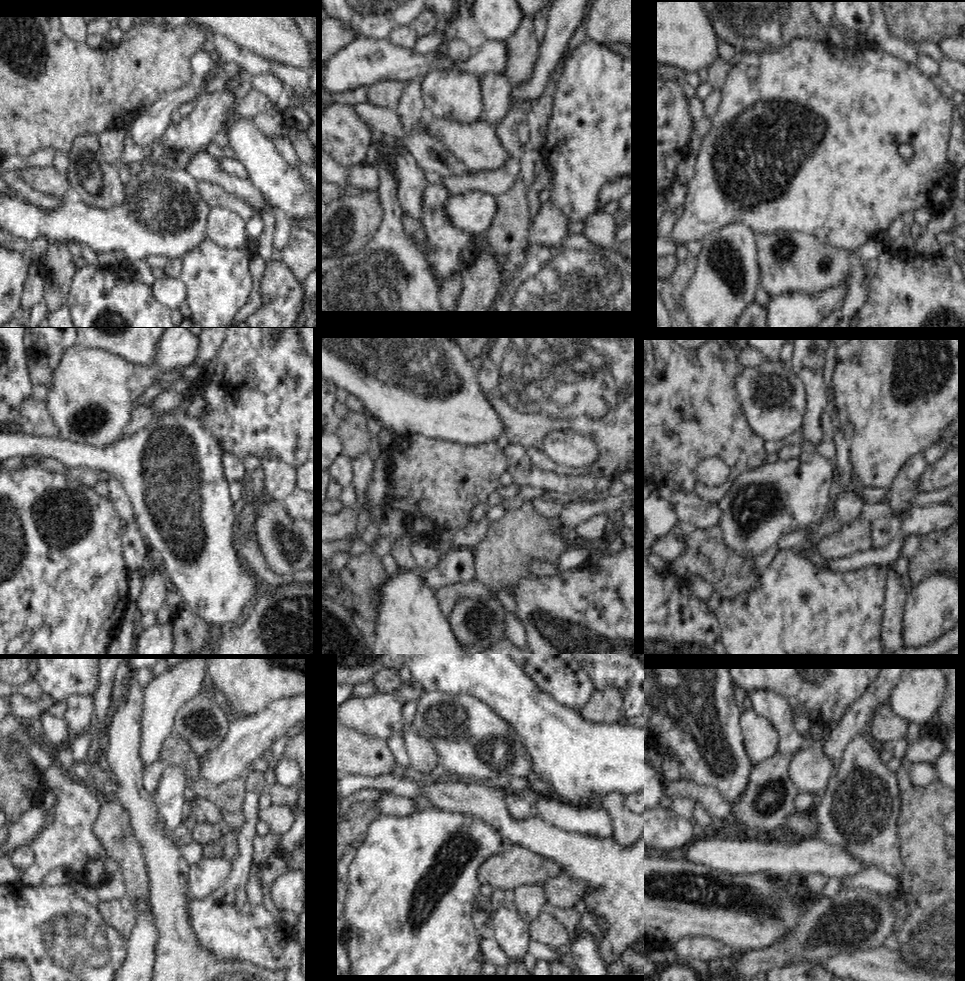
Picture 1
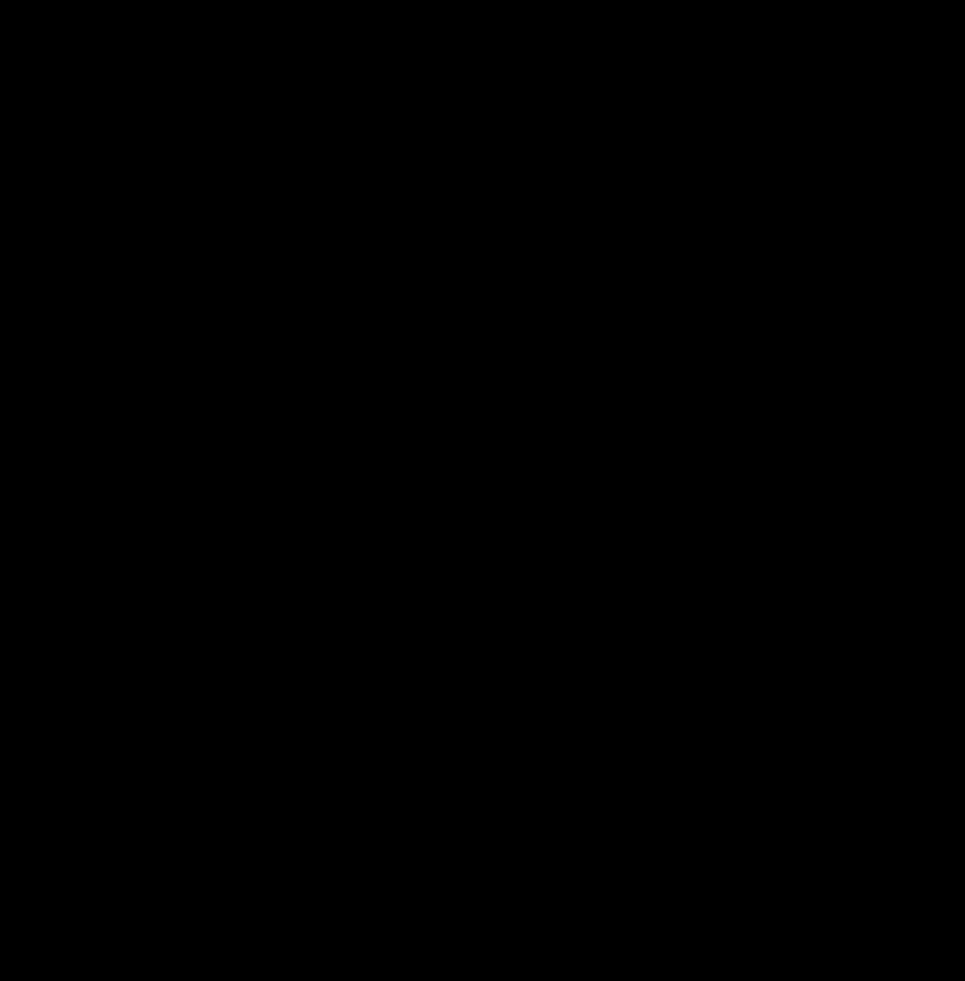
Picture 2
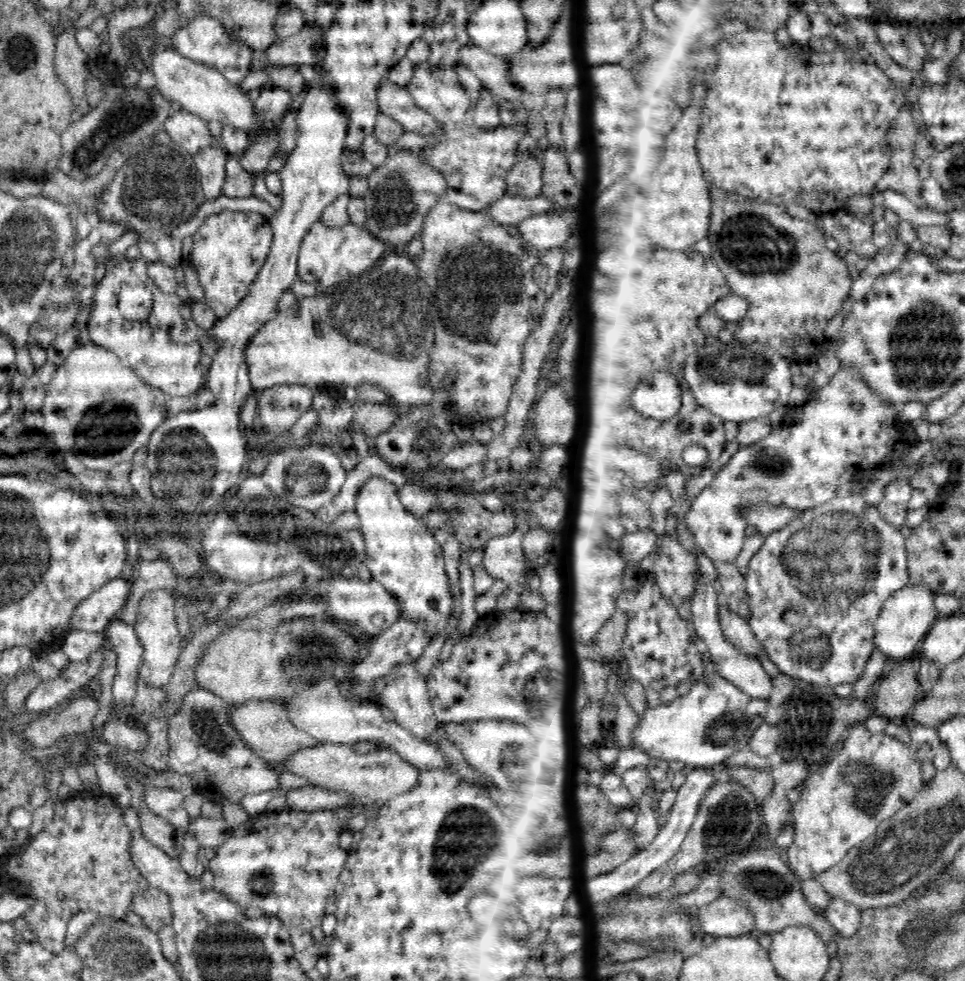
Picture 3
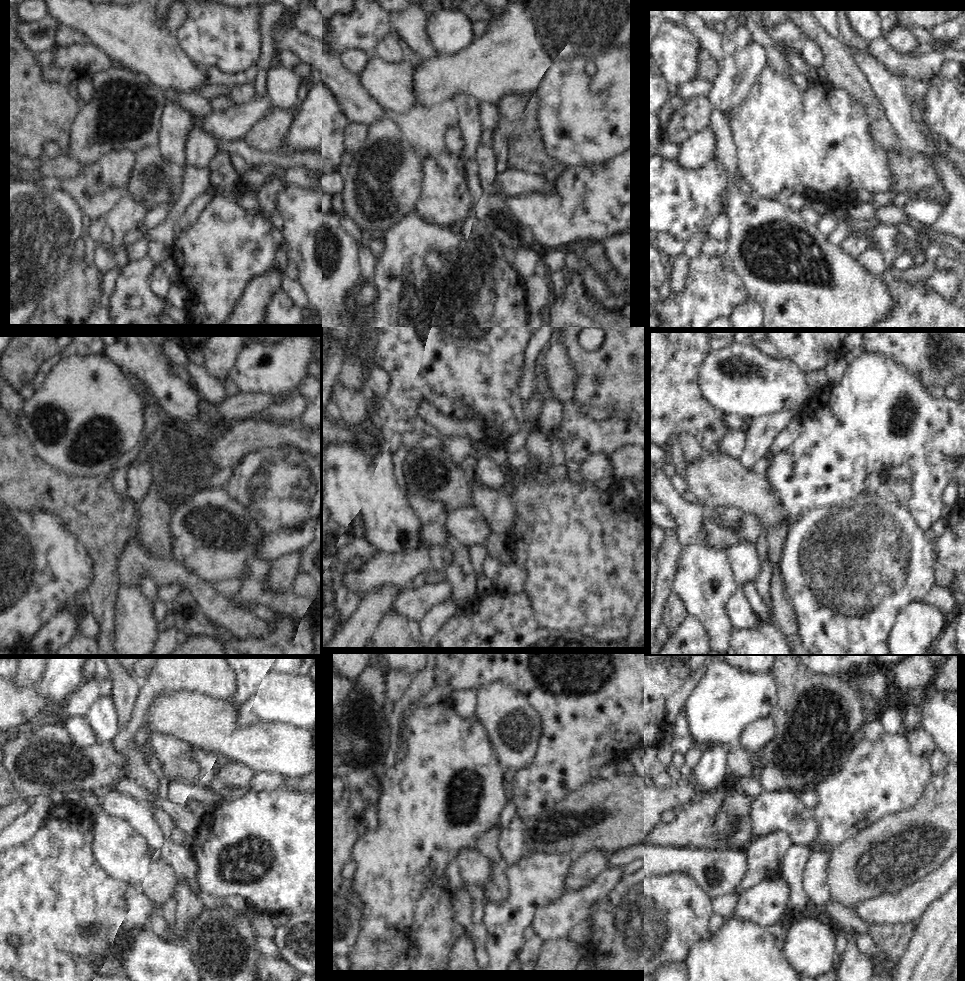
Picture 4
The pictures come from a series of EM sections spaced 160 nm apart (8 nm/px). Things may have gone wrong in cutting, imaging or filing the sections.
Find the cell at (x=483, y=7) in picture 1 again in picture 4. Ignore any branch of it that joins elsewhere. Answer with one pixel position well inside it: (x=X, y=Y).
(x=450, y=30)

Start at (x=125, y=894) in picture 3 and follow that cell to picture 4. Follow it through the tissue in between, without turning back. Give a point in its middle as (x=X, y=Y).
(x=51, y=892)

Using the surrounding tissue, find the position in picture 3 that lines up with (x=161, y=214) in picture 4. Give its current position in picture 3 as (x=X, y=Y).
(x=162, y=214)

